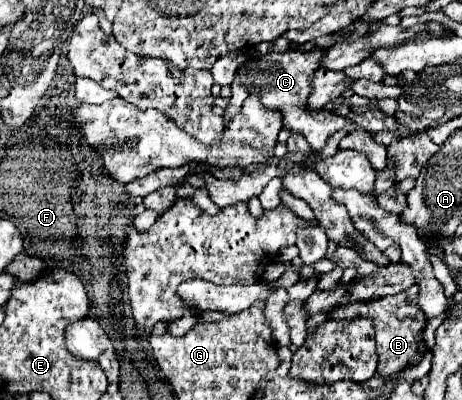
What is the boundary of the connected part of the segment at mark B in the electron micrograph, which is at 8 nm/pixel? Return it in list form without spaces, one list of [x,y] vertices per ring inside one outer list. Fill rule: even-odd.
[[[414,284],[410,290],[394,294],[394,296],[384,296],[378,300],[362,300],[362,302],[348,302],[340,304],[334,310],[328,312],[328,320],[354,320],[354,318],[368,318],[374,322],[376,330],[376,348],[378,348],[378,374],[380,376],[394,376],[400,370],[408,366],[416,366],[420,362],[420,352],[422,352],[422,342],[420,334],[426,326],[426,314],[418,306],[418,292],[420,288]]]

